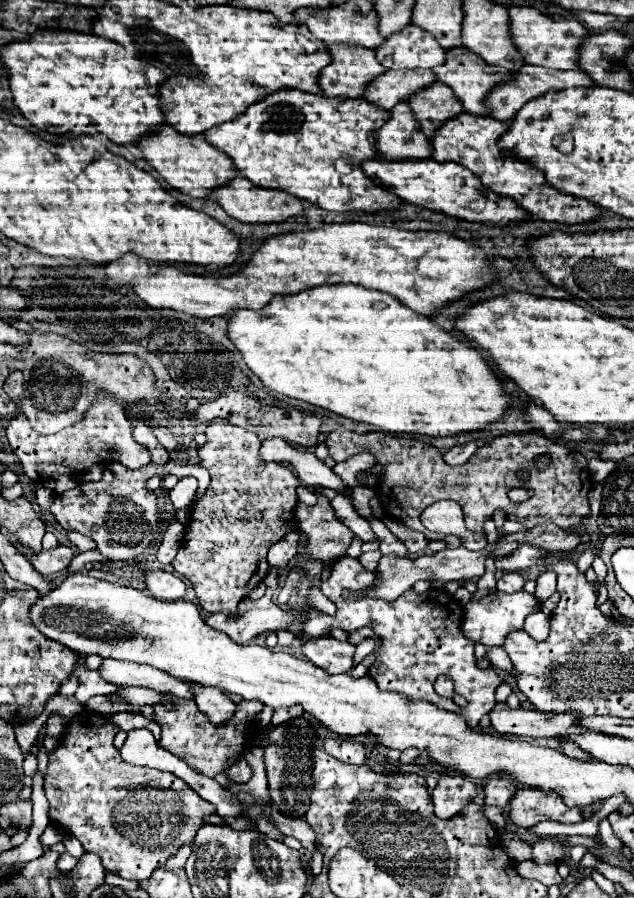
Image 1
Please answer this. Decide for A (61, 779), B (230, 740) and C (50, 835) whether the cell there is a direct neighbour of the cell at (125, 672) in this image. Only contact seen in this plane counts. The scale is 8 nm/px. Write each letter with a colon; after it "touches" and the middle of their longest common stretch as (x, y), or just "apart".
A: apart
B: touches (178, 697)
C: apart

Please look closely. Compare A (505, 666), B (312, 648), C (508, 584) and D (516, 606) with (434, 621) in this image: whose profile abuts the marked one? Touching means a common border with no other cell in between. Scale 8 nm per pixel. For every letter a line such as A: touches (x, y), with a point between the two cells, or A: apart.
A: touches (496, 670)
B: touches (316, 638)
C: apart
D: touches (461, 627)

